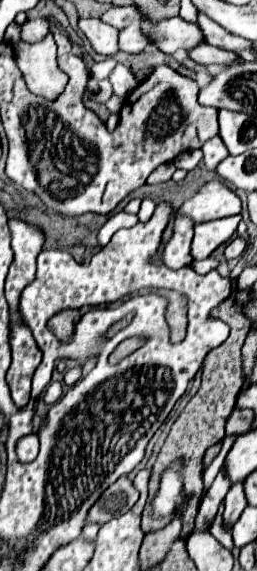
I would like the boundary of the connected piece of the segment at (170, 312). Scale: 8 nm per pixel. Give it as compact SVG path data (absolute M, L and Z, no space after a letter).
M142 288L140 291L136 291L136 293L126 295L126 297L118 299L115 302L107 302L104 303L104 305L98 305L98 307L108 305L117 306L130 296L150 294L157 294L160 295L160 297L164 297L164 299L168 299L168 307L166 307L166 321L168 321L168 325L170 325L170 329L172 329L172 341L176 343L176 341L184 339L184 331L186 331L187 328L187 299L184 299L184 297L182 297L180 293L176 293L175 290L168 291L168 289L155 289L155 291L153 291L153 288L151 290L148 288Z

